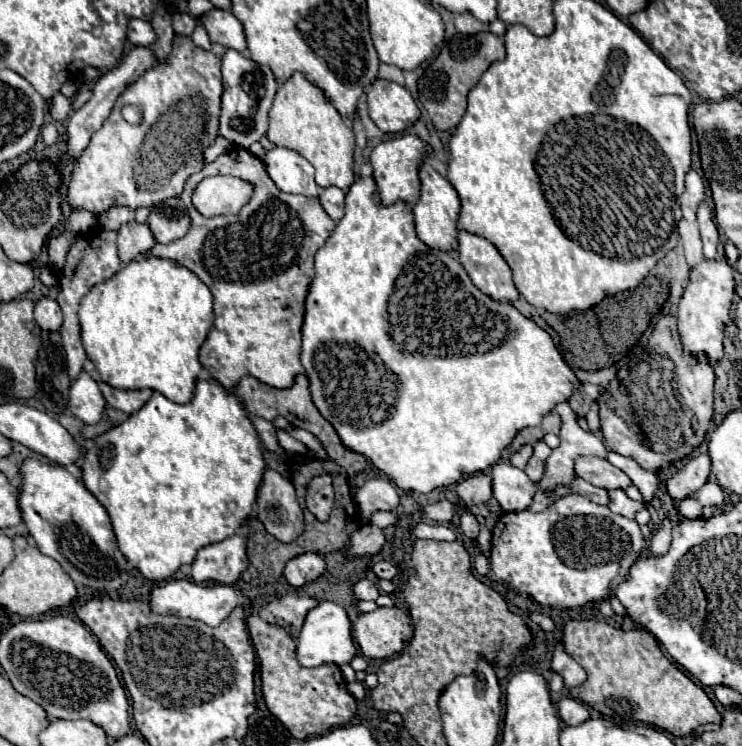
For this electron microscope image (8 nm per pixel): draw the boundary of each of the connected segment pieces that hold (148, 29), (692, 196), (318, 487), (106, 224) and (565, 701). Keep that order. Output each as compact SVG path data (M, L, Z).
M133 18L129 22L129 28L127 28L127 38L135 44L135 46L149 46L157 40L157 34L151 26L149 20L137 20Z
M689 170L685 176L685 192L681 194L681 208L683 208L683 218L693 222L696 220L697 206L703 202L703 178L695 172Z
M331 476L313 478L307 488L307 508L317 516L317 520L325 522L333 508L333 486Z
M111 206L99 216L99 224L105 230L117 230L123 222L129 222L135 218L135 210L129 206Z
M561 698L557 702L557 712L567 726L577 726L589 718L589 712L585 710L585 706L575 698Z

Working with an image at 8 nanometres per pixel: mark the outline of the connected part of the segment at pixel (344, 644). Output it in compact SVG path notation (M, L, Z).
M323 600L307 612L305 624L299 632L299 644L297 644L297 658L299 658L301 666L307 666L307 668L321 666L321 664L343 666L343 664L351 662L355 652L357 650L355 650L355 642L351 636L351 622L349 622L343 606Z

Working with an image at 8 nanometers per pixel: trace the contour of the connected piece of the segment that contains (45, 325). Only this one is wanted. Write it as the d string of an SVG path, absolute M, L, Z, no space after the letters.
M41 298L35 304L35 322L41 326L41 330L59 330L63 324L61 308L55 300Z

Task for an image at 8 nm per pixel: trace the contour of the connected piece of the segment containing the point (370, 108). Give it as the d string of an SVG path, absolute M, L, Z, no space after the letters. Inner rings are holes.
M375 80L367 90L367 112L375 126L387 134L411 128L419 118L419 108L405 86L389 80Z

